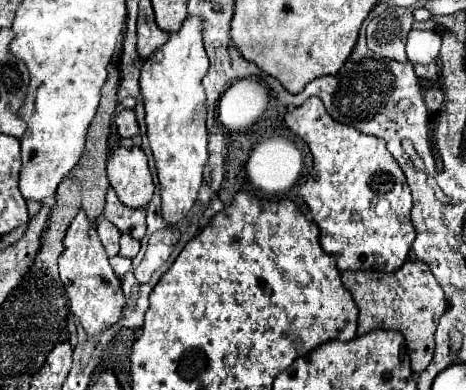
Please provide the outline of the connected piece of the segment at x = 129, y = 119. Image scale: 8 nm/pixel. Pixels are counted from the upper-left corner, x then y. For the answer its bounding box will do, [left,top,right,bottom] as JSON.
[115,108,139,138]

